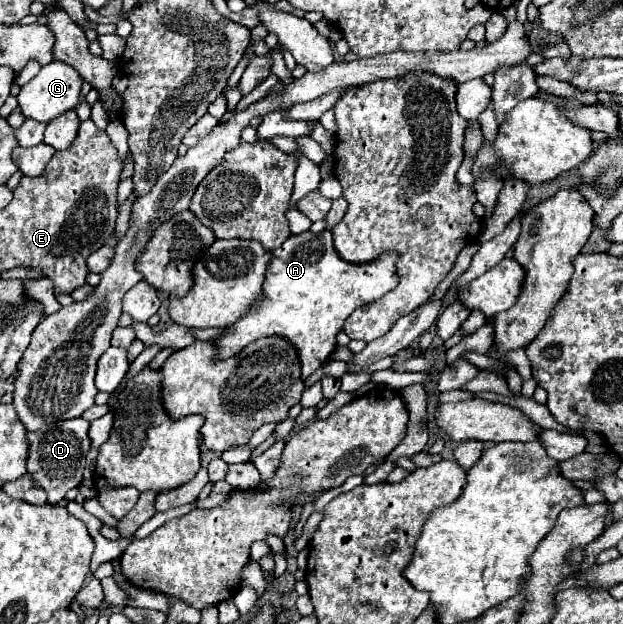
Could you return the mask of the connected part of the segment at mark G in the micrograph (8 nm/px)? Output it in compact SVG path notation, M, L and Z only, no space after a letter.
M55 60L55 62L47 64L47 66L43 66L39 70L39 74L31 82L27 82L21 88L21 92L17 94L21 114L25 118L31 118L31 120L37 120L37 122L51 122L53 118L61 116L67 110L73 110L79 104L81 84L83 84L83 78L77 74L75 68L67 66L65 62Z

